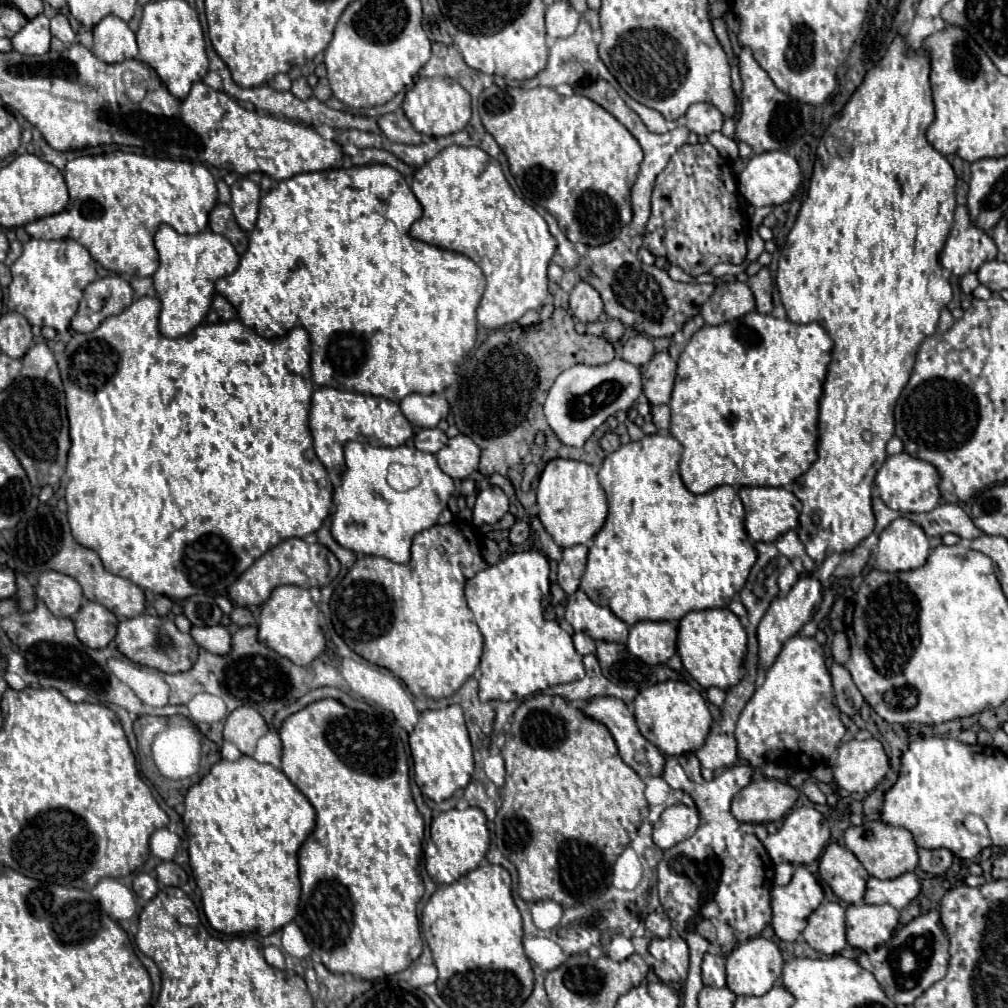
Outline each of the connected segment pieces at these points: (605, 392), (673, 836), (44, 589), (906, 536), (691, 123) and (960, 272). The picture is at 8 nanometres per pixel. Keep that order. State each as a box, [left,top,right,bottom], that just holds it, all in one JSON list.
[[545,357,641,447],[653,805,699,849],[35,571,83,617],[875,517,929,571],[685,103,723,135],[941,207,997,277]]

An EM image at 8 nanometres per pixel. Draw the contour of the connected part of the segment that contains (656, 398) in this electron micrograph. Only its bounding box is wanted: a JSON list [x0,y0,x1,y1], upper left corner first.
[643,351,677,405]

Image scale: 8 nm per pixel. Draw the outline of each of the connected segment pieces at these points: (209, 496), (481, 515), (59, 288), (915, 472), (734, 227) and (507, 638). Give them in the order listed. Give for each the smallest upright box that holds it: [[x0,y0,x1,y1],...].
[[59,297,333,599],[473,485,509,525],[7,239,97,333],[875,451,941,513],[643,143,749,277],[465,551,585,701]]

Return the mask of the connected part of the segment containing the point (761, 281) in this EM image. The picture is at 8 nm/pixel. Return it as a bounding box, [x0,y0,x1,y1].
[747,267,773,313]

